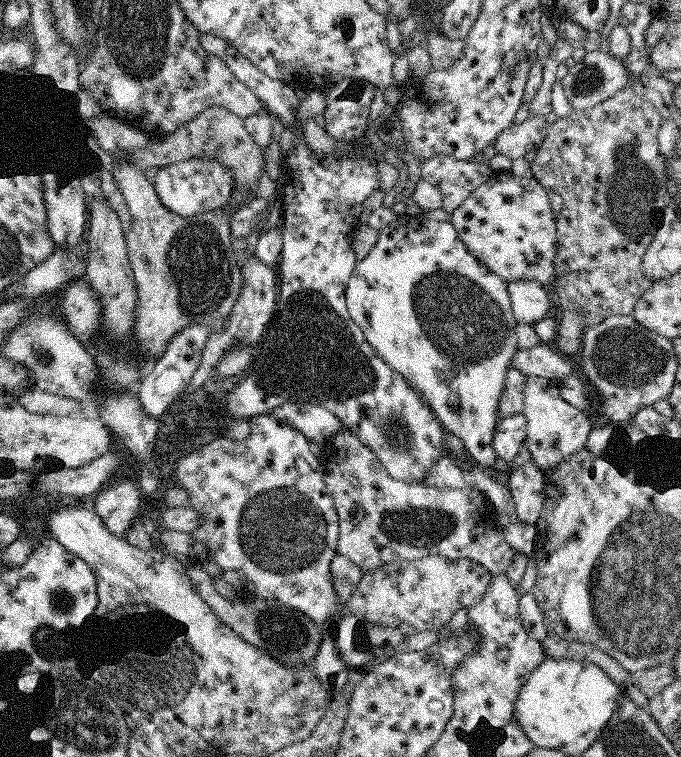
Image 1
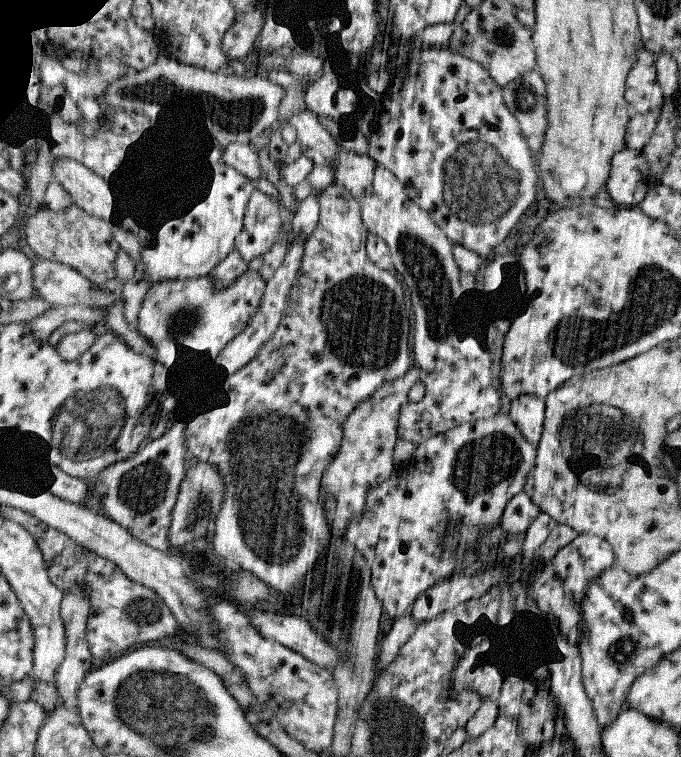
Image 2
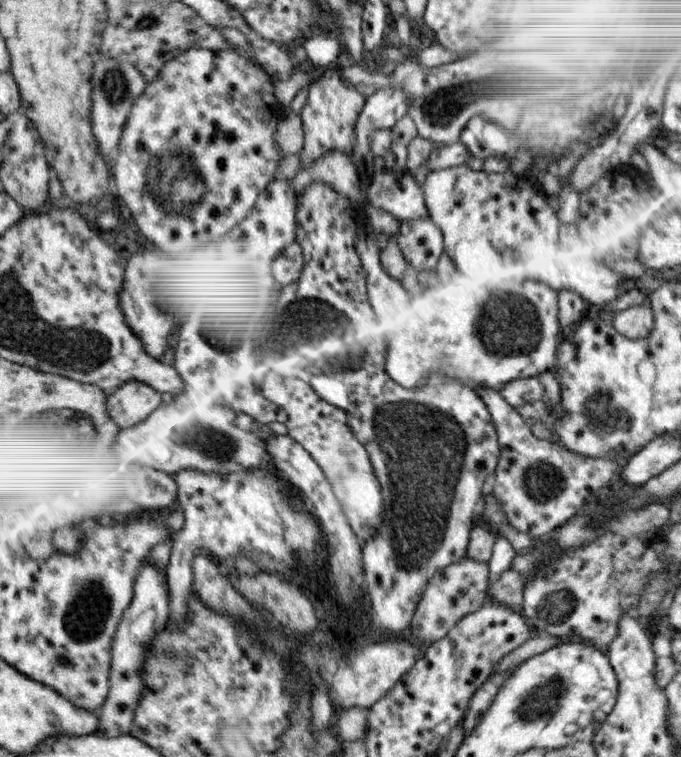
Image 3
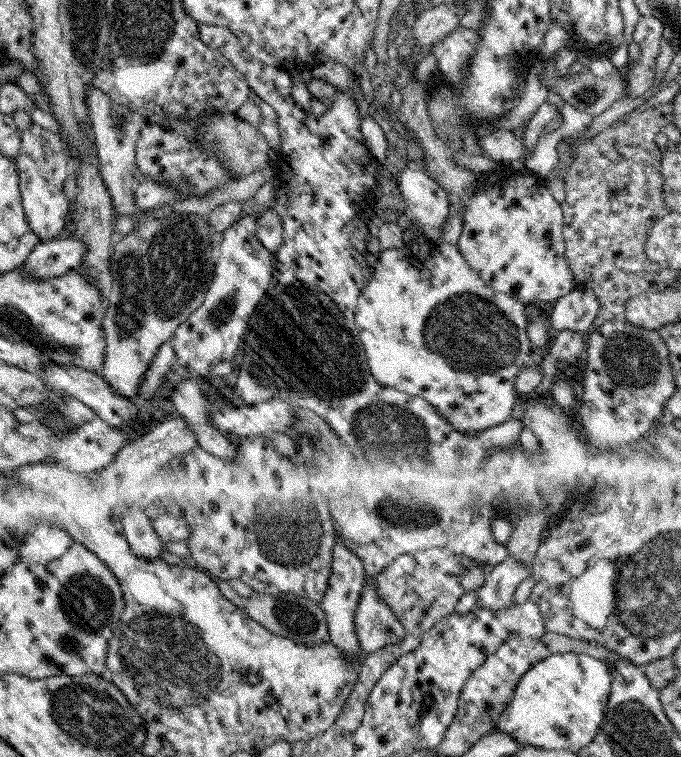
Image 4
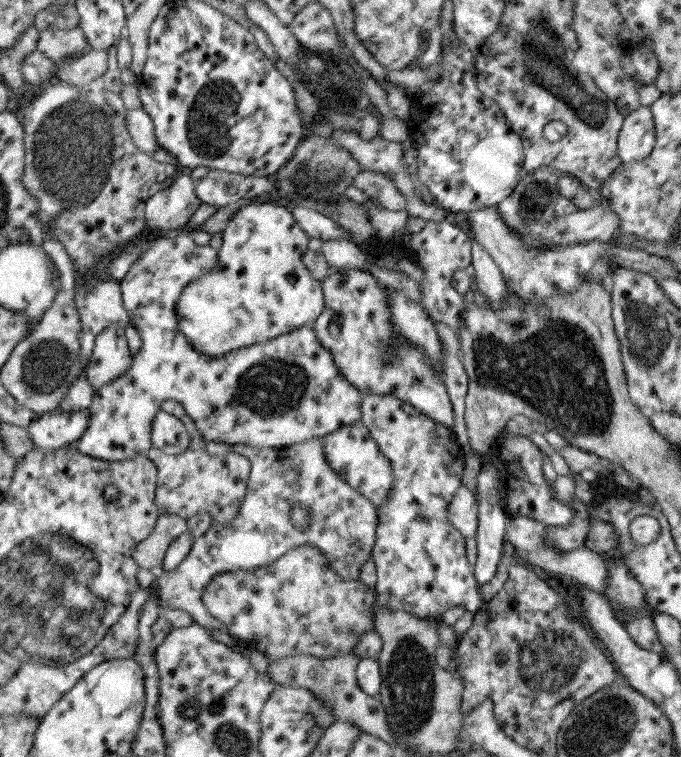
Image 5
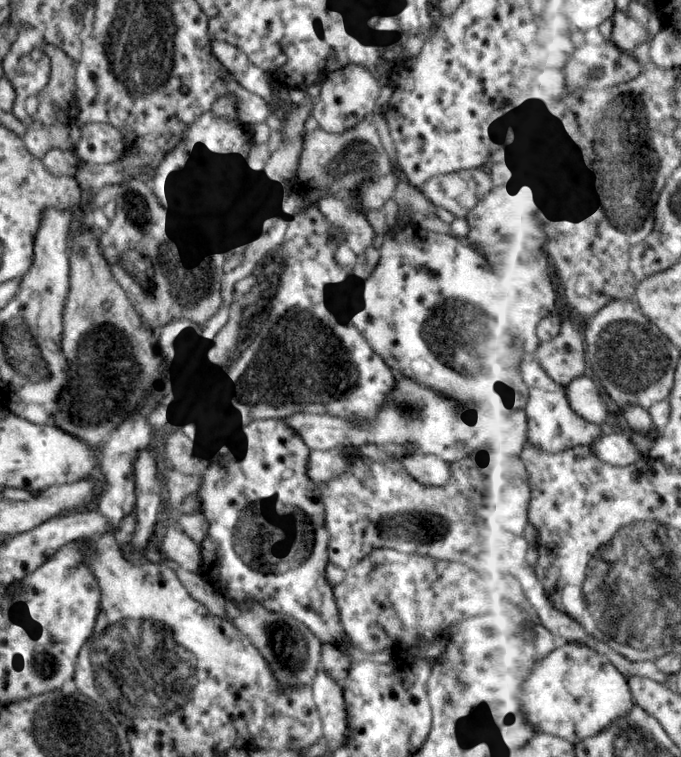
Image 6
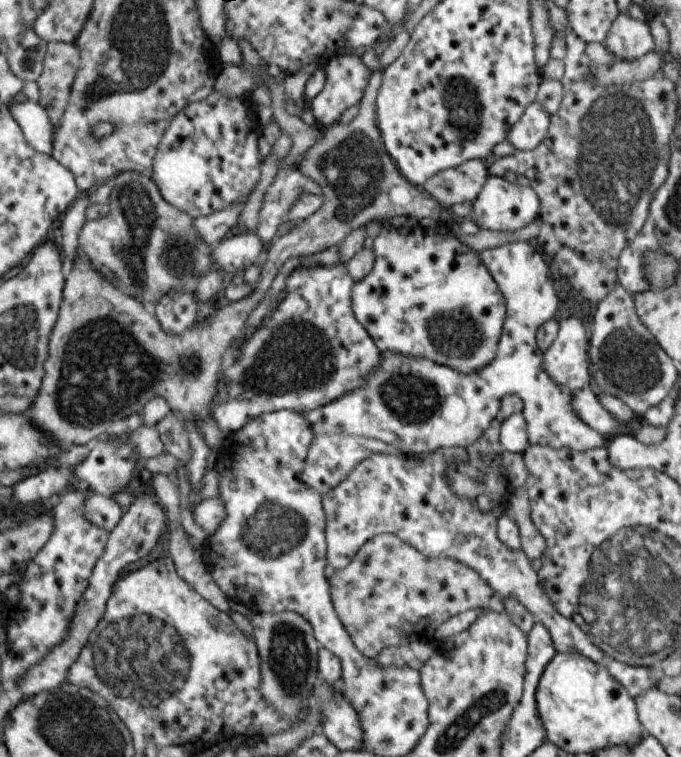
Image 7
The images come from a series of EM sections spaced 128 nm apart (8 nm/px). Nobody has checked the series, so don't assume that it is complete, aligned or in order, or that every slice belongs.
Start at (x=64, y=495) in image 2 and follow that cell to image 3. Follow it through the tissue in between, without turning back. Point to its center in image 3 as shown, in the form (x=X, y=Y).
(x=663, y=453)

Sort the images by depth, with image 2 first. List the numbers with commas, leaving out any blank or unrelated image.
2, 3, 4, 1, 6, 7, 5

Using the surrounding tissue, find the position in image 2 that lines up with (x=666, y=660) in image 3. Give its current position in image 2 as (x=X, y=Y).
(x=30, y=673)

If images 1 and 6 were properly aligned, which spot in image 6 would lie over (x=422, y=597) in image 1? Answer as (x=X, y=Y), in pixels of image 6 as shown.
(x=412, y=601)

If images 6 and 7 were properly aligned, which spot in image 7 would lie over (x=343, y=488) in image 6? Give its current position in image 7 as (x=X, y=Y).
(x=343, y=480)

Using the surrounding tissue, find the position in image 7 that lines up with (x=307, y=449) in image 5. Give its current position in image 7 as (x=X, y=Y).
(x=376, y=450)

